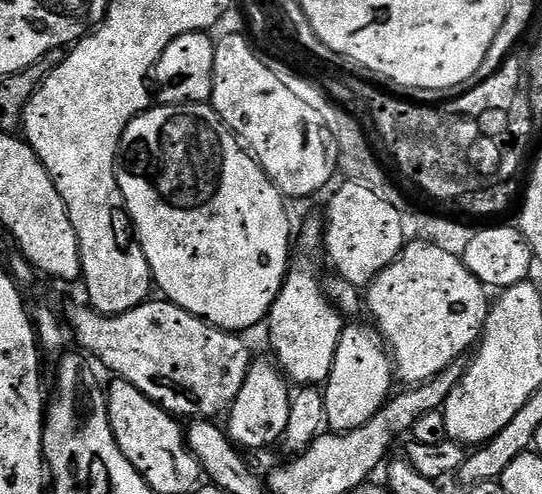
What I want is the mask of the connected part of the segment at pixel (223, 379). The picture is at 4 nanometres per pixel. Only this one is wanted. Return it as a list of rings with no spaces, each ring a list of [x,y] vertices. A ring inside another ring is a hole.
[[[150,299],[131,311],[116,315],[98,313],[96,309],[82,303],[71,306],[63,313],[63,320],[75,345],[77,341],[78,350],[84,351],[90,358],[98,357],[113,375],[131,383],[154,403],[181,419],[217,419],[220,413],[221,416],[228,414],[247,379],[251,356],[248,347],[241,342],[242,338],[183,311],[183,307],[174,301]]]

